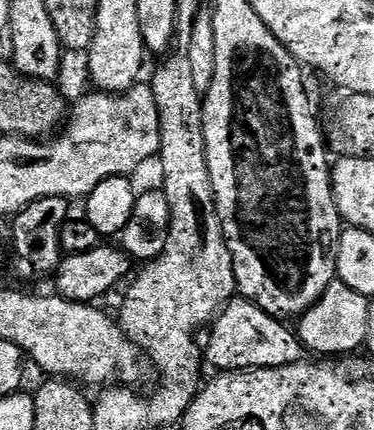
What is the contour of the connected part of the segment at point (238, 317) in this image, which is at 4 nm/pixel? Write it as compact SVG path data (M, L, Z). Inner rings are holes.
M234 298L221 310L220 316L208 329L209 341L204 341L203 356L221 372L251 368L278 368L300 364L306 359L307 349L296 331L278 317L264 312L250 300Z

